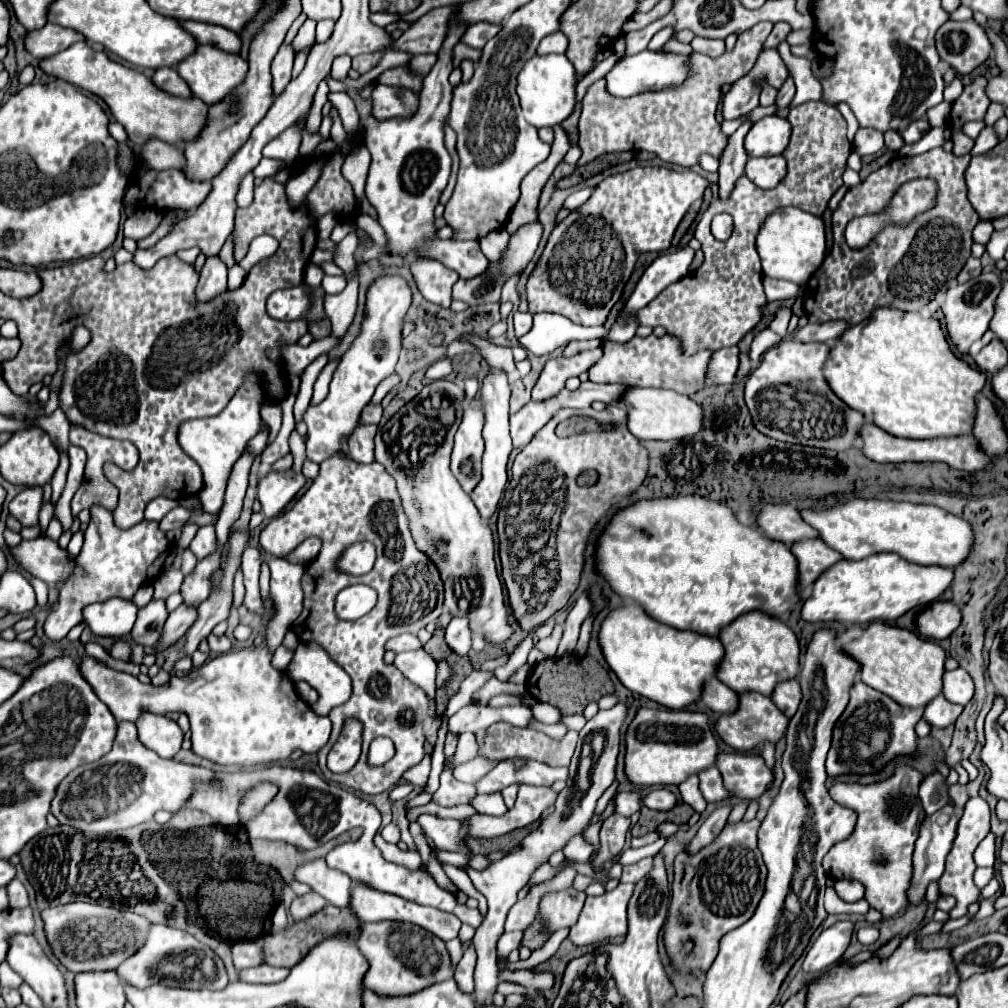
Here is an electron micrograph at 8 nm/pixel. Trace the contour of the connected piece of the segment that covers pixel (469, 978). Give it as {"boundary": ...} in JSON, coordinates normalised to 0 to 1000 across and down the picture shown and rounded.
{"boundary":[[[465,938],[463,942],[461,942],[461,946],[459,946],[459,950],[455,952],[455,956],[451,958],[451,974],[453,974],[453,978],[455,978],[455,982],[457,984],[469,984],[469,962],[471,962],[471,952],[473,952],[473,948],[471,948],[471,940],[469,938]]]}

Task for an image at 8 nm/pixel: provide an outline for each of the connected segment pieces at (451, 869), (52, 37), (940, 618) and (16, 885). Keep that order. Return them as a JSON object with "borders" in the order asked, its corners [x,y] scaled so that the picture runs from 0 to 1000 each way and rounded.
{"borders":[[[[438,857],[438,859],[439,859],[439,863],[441,863],[441,867],[445,869],[445,873],[449,873],[449,877],[451,877],[455,883],[459,883],[465,891],[471,891],[471,893],[475,895],[475,903],[481,907],[481,905],[483,905],[483,895],[481,895],[479,887],[471,883],[471,879],[467,877],[465,869],[463,869],[459,863],[451,863],[451,859],[447,859],[447,857]]],[[[45,24],[41,30],[31,30],[25,34],[23,42],[25,42],[25,50],[33,56],[33,58],[47,58],[53,56],[64,48],[68,48],[70,44],[82,40],[82,36],[74,34],[72,30],[61,28],[57,24]]],[[[928,595],[922,603],[910,611],[910,627],[924,635],[941,633],[943,627],[951,621],[953,607],[947,599],[938,595]]],[[[15,871],[15,873],[11,873],[11,877],[7,879],[7,883],[9,883],[9,895],[11,895],[11,899],[13,901],[21,901],[21,899],[29,899],[29,893],[27,893],[27,885],[25,885],[25,881],[23,881],[23,877]]]]}

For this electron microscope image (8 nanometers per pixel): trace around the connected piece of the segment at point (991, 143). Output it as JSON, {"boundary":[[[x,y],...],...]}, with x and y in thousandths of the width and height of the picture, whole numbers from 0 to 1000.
{"boundary":[[[977,125],[977,127],[973,129],[973,133],[969,135],[969,139],[967,139],[967,145],[965,145],[963,153],[965,153],[965,155],[977,153],[977,151],[981,151],[983,147],[987,147],[991,141],[993,141],[993,139],[991,139],[991,135],[987,133],[985,125]]]}

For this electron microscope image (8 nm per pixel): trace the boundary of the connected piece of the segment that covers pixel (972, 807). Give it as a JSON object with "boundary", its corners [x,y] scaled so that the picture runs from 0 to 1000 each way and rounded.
{"boundary":[[[971,790],[961,792],[961,796],[957,798],[955,804],[955,810],[951,813],[951,819],[949,819],[949,829],[945,833],[945,841],[939,847],[938,865],[932,871],[934,887],[943,887],[949,893],[947,901],[941,905],[942,912],[949,912],[951,909],[959,907],[959,899],[965,897],[969,893],[969,889],[971,889],[971,881],[967,881],[967,877],[965,877],[965,865],[967,865],[965,845],[971,839],[971,835],[979,829],[979,825],[981,825],[981,800],[979,800],[979,796],[975,792],[971,792]]]}

